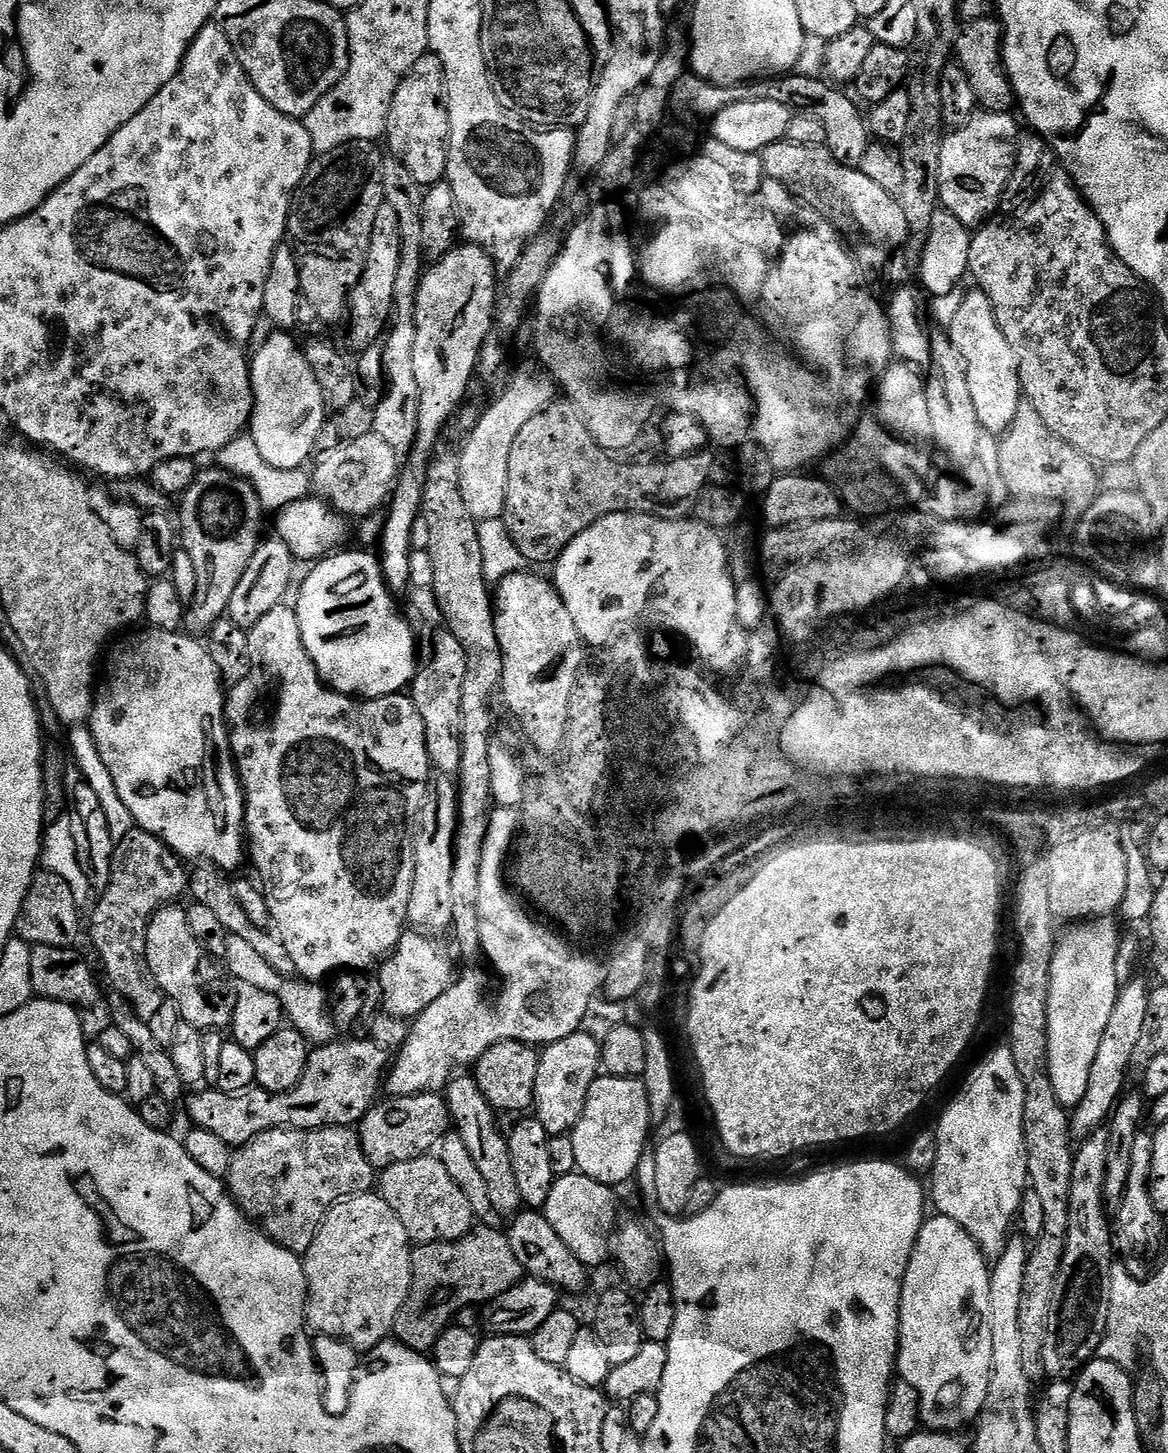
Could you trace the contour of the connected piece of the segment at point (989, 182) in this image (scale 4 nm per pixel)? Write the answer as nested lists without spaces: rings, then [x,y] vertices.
[[[977,111],[962,128],[949,131],[942,146],[940,201],[943,211],[954,214],[970,230],[997,215],[1000,199],[1016,165],[1016,141],[1022,128],[1008,112]]]

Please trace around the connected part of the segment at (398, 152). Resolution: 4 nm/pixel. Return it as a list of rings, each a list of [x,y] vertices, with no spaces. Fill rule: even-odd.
[[[425,54],[398,86],[388,115],[387,151],[400,160],[425,186],[441,183],[448,175],[448,95],[446,74],[438,57]]]

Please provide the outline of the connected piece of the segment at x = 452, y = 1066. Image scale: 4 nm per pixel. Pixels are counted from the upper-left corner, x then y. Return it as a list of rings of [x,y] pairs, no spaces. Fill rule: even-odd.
[[[504,912],[504,920],[508,920],[508,940],[512,944],[485,944],[483,955],[492,963],[492,968],[504,979],[504,989],[496,1000],[496,1008],[488,1004],[480,984],[476,980],[457,979],[452,987],[438,998],[438,1002],[430,1002],[426,1010],[411,1021],[412,1030],[408,1034],[408,1045],[404,1053],[395,1057],[390,1071],[386,1076],[386,1092],[389,1097],[413,1096],[423,1092],[443,1093],[457,1075],[463,1064],[475,1065],[476,1061],[490,1050],[490,1046],[499,1040],[517,1040],[523,1044],[533,1046],[547,1046],[566,1038],[570,1034],[581,1031],[581,1024],[586,1016],[586,1010],[597,997],[601,995],[604,979],[605,965],[599,964],[592,956],[583,956],[571,948],[573,945],[567,940],[553,939],[545,935],[540,928],[524,921],[524,916],[508,916]]]

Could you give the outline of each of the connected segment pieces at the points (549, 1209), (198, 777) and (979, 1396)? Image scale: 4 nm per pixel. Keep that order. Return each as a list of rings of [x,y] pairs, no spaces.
[[[571,1172],[569,1176],[558,1176],[554,1182],[554,1186],[550,1192],[550,1198],[543,1206],[544,1216],[550,1222],[550,1226],[554,1226],[558,1238],[562,1238],[562,1242],[566,1242],[566,1246],[570,1246],[570,1250],[574,1250],[574,1254],[589,1266],[595,1264],[604,1264],[614,1252],[614,1237],[618,1232],[618,1224],[616,1219],[620,1216],[620,1204],[616,1201],[617,1189],[610,1184],[602,1182],[594,1182],[594,1178],[582,1175],[581,1172]]]
[[[149,627],[148,632],[140,632],[137,636],[132,636],[129,640],[124,640],[121,644],[113,643],[110,651],[106,656],[106,668],[108,664],[108,677],[103,677],[102,683],[98,688],[98,695],[96,698],[96,704],[92,708],[92,719],[90,721],[90,727],[92,729],[92,736],[96,739],[96,745],[99,748],[99,753],[102,754],[102,760],[106,762],[106,766],[110,770],[112,777],[114,778],[114,786],[118,786],[118,794],[122,798],[122,802],[126,802],[126,810],[130,810],[135,827],[137,829],[154,834],[163,840],[177,856],[183,858],[185,861],[191,862],[211,862],[221,870],[229,870],[228,868],[236,868],[243,860],[246,860],[246,829],[244,827],[244,786],[240,782],[240,769],[236,767],[236,758],[232,754],[232,742],[230,739],[230,728],[226,723],[226,717],[224,715],[224,705],[226,703],[226,685],[223,680],[220,679],[220,671],[218,666],[214,662],[214,658],[209,654],[207,647],[197,637],[191,634],[185,634],[183,631],[167,632],[166,630],[158,630],[154,627]]]
[[[936,1214],[925,1219],[920,1231],[920,1237],[916,1240],[916,1249],[912,1252],[912,1261],[908,1267],[908,1274],[904,1279],[904,1294],[900,1300],[900,1354],[898,1357],[898,1376],[903,1383],[914,1386],[920,1395],[920,1419],[925,1429],[933,1432],[960,1432],[967,1424],[975,1425],[979,1421],[980,1413],[986,1406],[986,1398],[992,1381],[992,1359],[994,1358],[994,1334],[990,1334],[990,1282],[992,1274],[990,1261],[985,1256],[974,1238],[958,1226],[950,1218]]]

